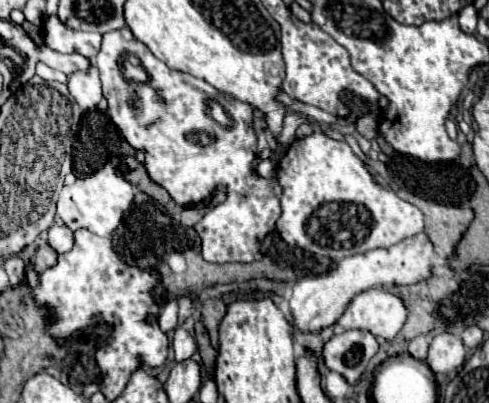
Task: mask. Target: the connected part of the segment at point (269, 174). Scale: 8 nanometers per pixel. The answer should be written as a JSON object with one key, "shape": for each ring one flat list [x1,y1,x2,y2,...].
{"shape":[[264,151,260,157,262,161,258,165,258,175,264,179,272,179,276,175,276,165,270,161,270,151]]}

